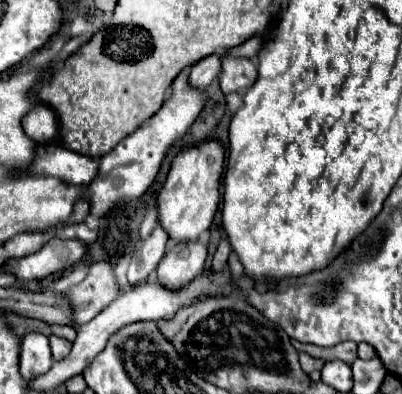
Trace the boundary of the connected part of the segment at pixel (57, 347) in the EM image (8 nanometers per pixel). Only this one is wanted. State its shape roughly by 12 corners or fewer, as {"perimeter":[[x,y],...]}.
{"perimeter":[[51,336],[55,360],[63,360],[71,352],[71,342]]}

